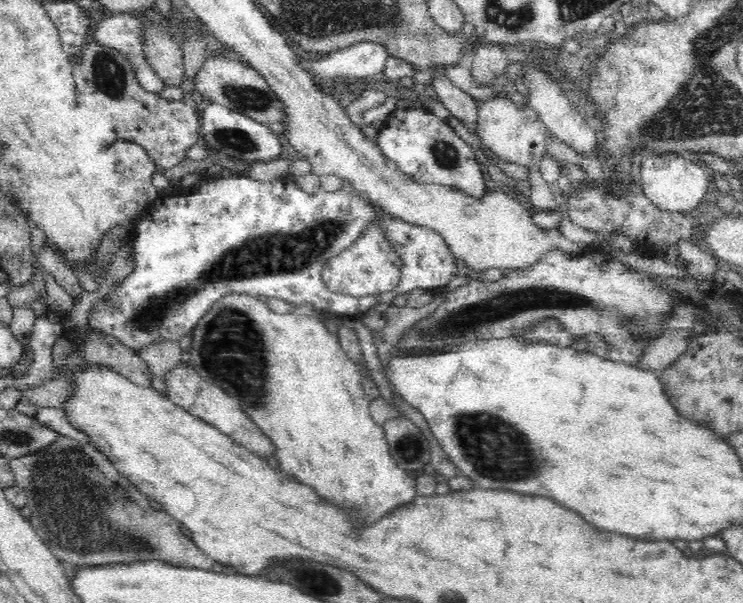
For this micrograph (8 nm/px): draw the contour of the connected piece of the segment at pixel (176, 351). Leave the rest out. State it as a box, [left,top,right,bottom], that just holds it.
[139,342,181,380]

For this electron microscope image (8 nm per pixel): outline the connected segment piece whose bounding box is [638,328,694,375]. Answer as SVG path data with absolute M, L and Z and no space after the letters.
M668 328L662 338L658 338L654 344L648 346L643 362L638 369L648 370L656 375L662 374L666 368L669 368L678 361L681 356L686 354L690 348L694 333L692 329L670 329Z

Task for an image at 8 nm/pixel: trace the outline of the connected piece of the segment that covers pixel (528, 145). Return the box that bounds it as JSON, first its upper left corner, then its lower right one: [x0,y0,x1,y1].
[475,91,557,168]

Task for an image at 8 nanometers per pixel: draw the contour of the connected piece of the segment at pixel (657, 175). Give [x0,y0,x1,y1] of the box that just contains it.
[639,152,707,212]

